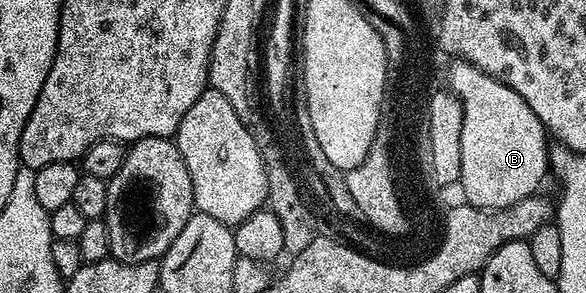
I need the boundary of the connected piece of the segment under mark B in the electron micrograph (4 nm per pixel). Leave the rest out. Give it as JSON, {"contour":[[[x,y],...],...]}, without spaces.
{"contour":[[[457,59],[448,72],[447,87],[464,107],[462,114],[462,170],[458,181],[462,196],[476,208],[505,208],[522,202],[522,198],[537,195],[540,183],[550,172],[550,141],[544,123],[526,106],[526,102],[510,86],[498,82],[490,74],[478,70],[473,64]]]}

